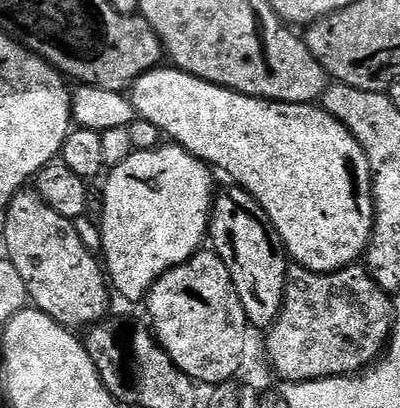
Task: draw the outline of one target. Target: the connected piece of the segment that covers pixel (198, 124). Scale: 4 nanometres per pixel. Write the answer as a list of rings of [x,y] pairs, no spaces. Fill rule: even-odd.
[[[156,68],[145,72],[136,80],[135,85],[130,87],[129,97],[131,103],[135,106],[136,115],[149,120],[149,124],[157,124],[157,128],[161,128],[161,132],[174,145],[185,148],[194,158],[206,162],[218,173],[220,170],[221,173],[228,174],[235,181],[232,183],[238,189],[244,190],[249,196],[253,196],[253,200],[263,209],[265,216],[273,224],[277,236],[283,241],[283,249],[287,251],[288,259],[294,265],[303,266],[306,270],[312,270],[315,274],[333,274],[338,270],[347,269],[348,266],[356,265],[366,255],[367,245],[375,227],[375,197],[371,191],[371,169],[361,144],[357,144],[357,140],[347,131],[345,124],[338,122],[328,110],[324,110],[322,105],[319,104],[310,102],[270,102],[267,98],[250,98],[247,94],[239,94],[235,90],[207,82],[204,78],[198,78],[181,69],[163,69]]]

